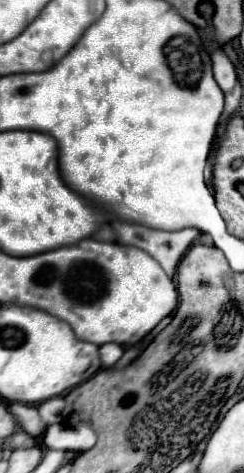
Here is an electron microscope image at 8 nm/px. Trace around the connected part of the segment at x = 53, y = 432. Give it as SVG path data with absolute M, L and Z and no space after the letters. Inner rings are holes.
M81 423L77 427L63 427L63 425L51 425L47 427L43 435L43 445L49 449L61 449L61 451L87 451L97 443L97 433L89 423Z

